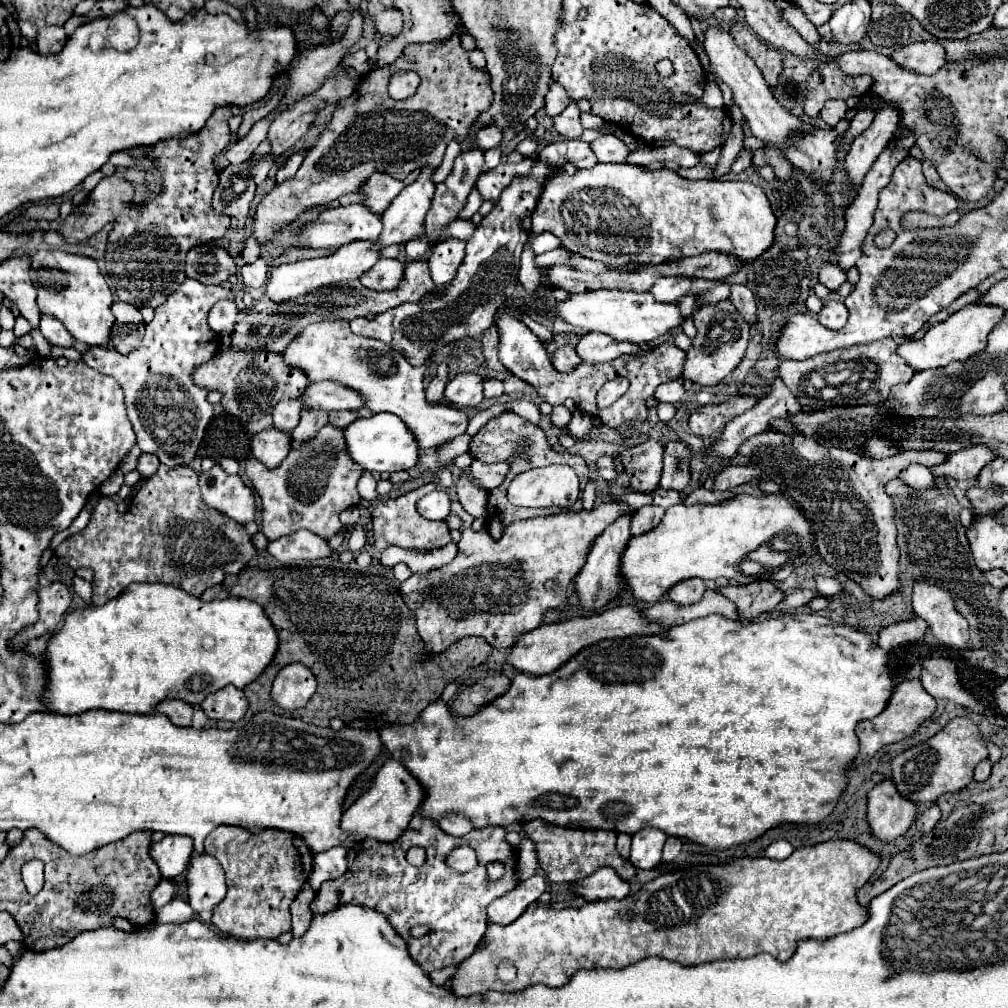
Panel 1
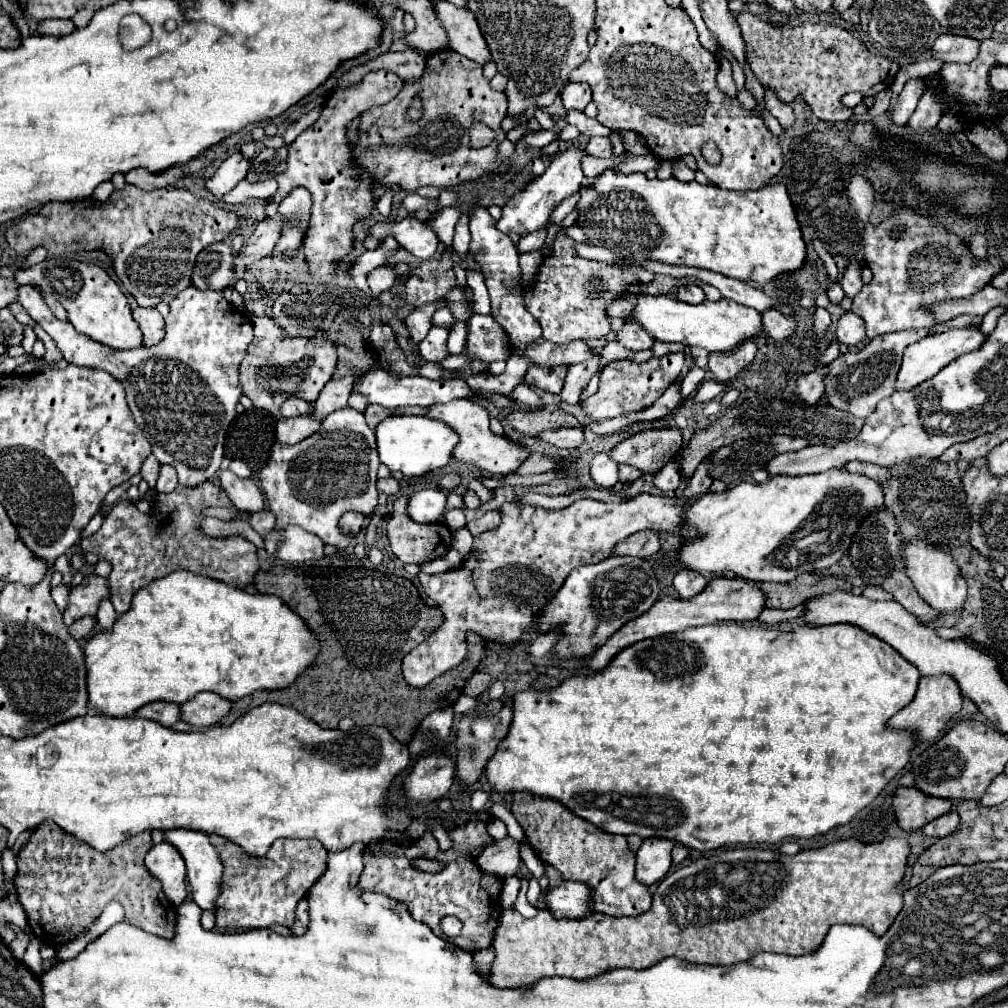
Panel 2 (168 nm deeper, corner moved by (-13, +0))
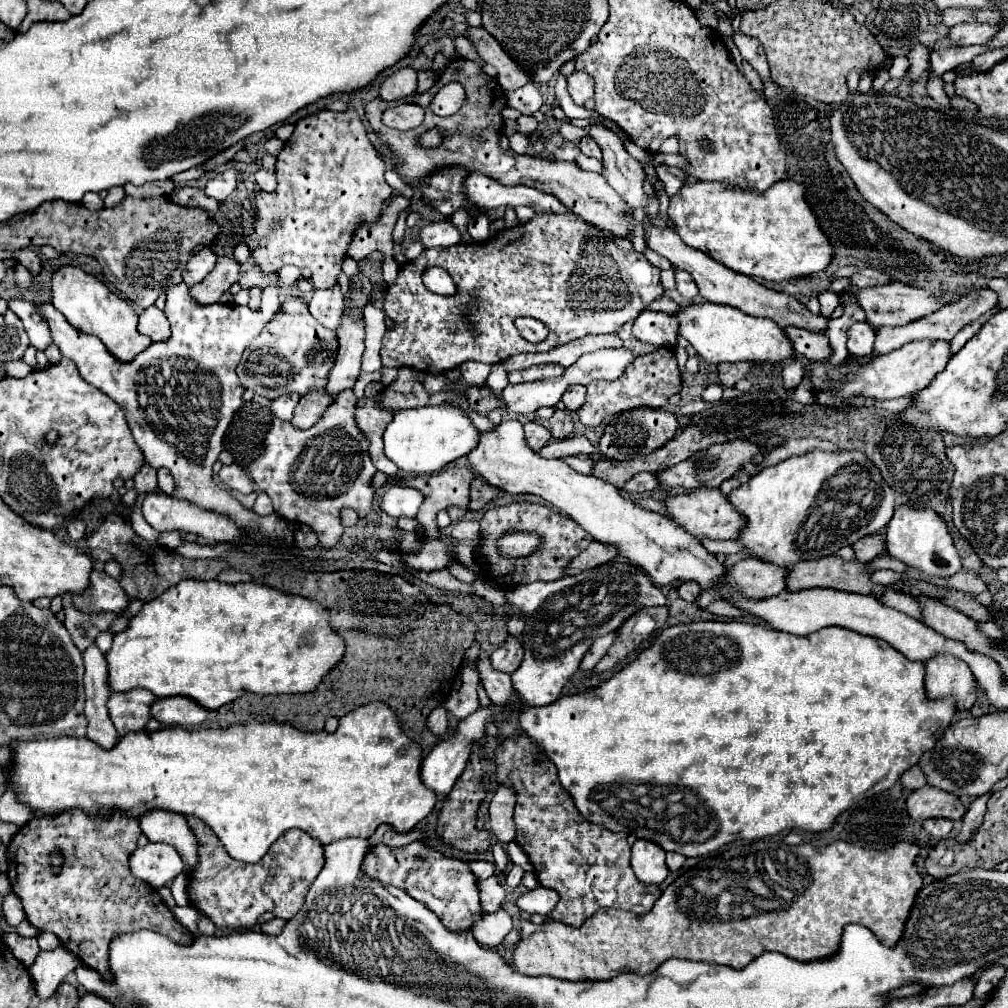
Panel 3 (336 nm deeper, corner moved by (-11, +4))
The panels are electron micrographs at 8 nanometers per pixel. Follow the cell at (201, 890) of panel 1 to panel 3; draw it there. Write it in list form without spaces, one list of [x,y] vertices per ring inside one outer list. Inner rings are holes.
[[[151,810],[151,814],[143,814],[141,830],[151,842],[171,844],[185,864],[185,874],[199,864],[199,842],[187,820],[181,814],[167,814],[165,810]]]

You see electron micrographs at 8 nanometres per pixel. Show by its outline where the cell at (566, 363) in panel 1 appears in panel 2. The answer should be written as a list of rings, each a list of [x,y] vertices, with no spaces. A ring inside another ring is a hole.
[[[599,356],[589,358],[585,362],[581,362],[581,364],[569,366],[565,386],[563,386],[561,394],[559,394],[561,400],[567,402],[567,404],[579,404],[579,396],[585,390],[585,386],[589,384],[591,376],[597,372],[597,366],[599,366]]]

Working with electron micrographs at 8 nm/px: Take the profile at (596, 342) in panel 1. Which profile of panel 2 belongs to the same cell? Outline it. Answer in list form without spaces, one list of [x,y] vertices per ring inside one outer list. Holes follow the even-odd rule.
[[[627,320],[619,332],[619,342],[629,350],[639,352],[639,350],[649,350],[655,344],[655,338],[643,326],[637,326],[637,322]]]

